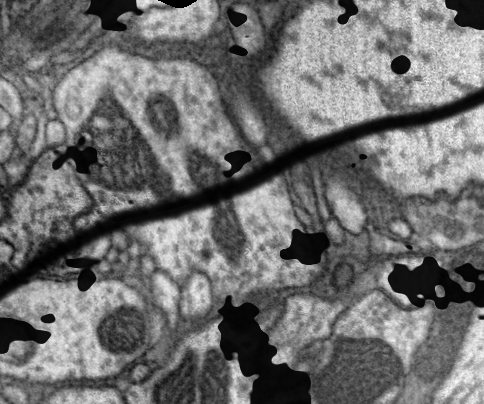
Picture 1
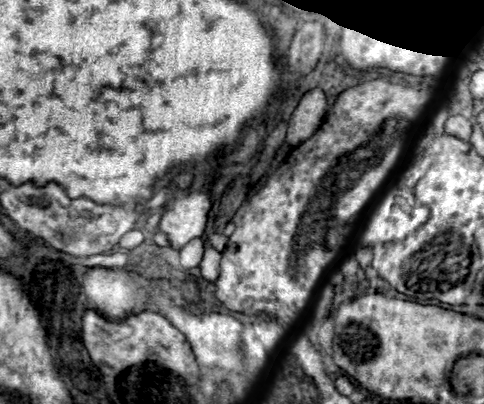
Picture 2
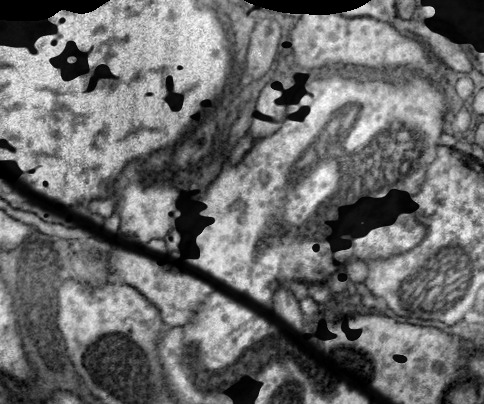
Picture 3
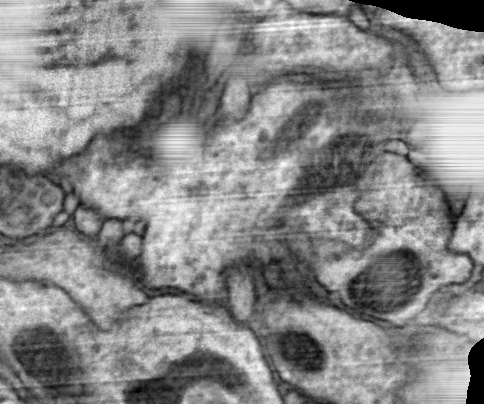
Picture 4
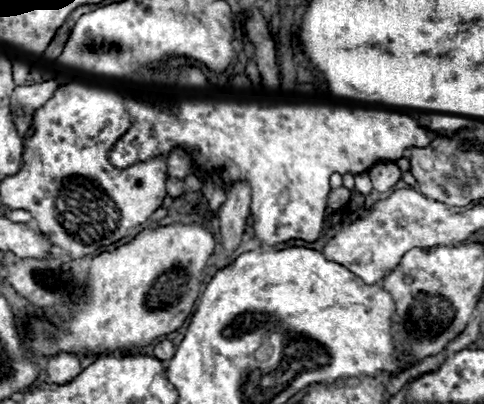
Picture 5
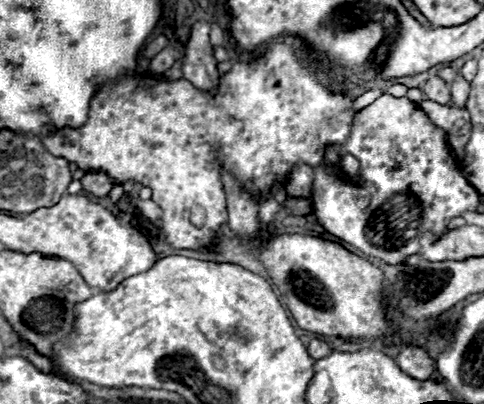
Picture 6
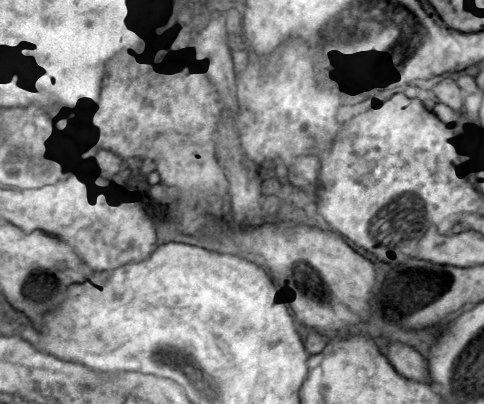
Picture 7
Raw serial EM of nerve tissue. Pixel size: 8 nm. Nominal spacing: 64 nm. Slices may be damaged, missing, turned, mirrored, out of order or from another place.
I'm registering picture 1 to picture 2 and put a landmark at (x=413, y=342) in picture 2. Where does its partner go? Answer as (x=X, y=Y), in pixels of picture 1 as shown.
(x=69, y=317)

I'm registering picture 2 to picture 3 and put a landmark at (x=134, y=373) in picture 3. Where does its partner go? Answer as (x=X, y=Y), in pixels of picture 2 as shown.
(x=166, y=401)

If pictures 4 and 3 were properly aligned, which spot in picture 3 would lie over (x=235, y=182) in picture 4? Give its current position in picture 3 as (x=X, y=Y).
(x=273, y=195)

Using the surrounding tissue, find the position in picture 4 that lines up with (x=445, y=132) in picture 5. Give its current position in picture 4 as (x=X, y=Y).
(x=32, y=165)

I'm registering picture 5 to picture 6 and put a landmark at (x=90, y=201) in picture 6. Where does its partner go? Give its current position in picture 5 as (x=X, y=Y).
(x=389, y=191)

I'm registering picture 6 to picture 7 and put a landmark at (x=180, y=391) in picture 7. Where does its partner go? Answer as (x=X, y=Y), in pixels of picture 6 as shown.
(x=187, y=403)

